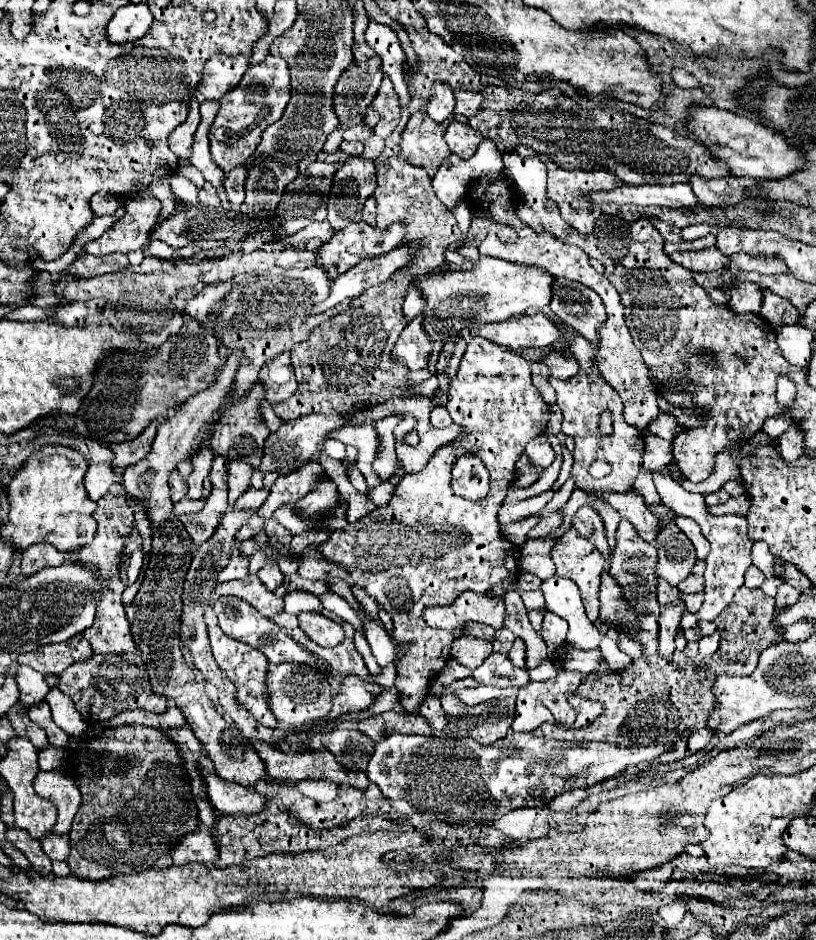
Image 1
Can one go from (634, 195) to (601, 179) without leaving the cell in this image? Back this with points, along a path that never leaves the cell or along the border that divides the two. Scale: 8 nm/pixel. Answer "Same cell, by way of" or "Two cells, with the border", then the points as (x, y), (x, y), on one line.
Two cells, with the border (624, 184), (622, 187), (619, 187), (618, 190), (611, 191), (610, 193), (594, 193), (590, 195)

